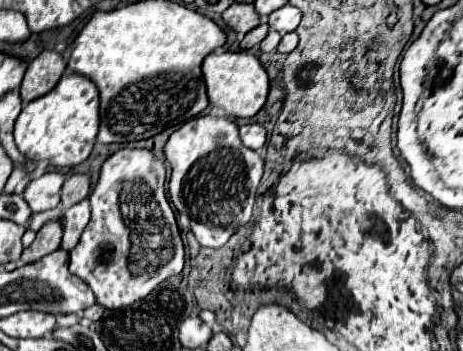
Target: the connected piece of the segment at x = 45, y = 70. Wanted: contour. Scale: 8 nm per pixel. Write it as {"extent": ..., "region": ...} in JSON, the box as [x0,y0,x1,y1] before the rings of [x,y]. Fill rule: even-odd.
{"extent":[21,50,65,102],"region":[[[53,50],[41,52],[25,72],[25,78],[21,82],[21,98],[25,102],[31,102],[51,92],[57,86],[63,72],[65,72],[65,60],[61,54]]]}

